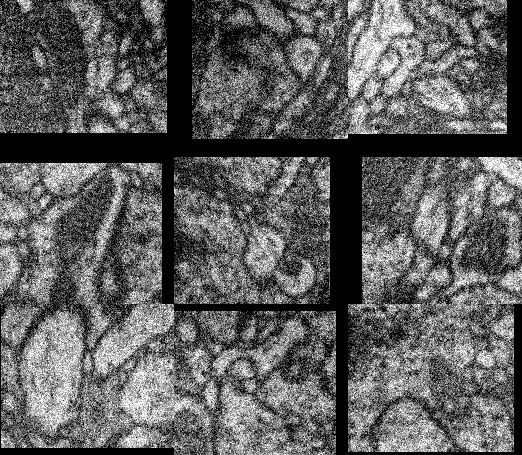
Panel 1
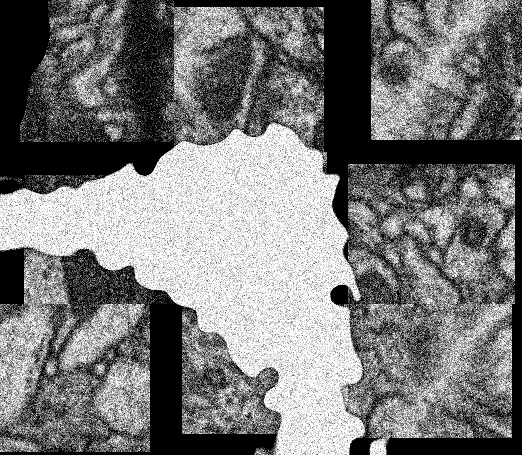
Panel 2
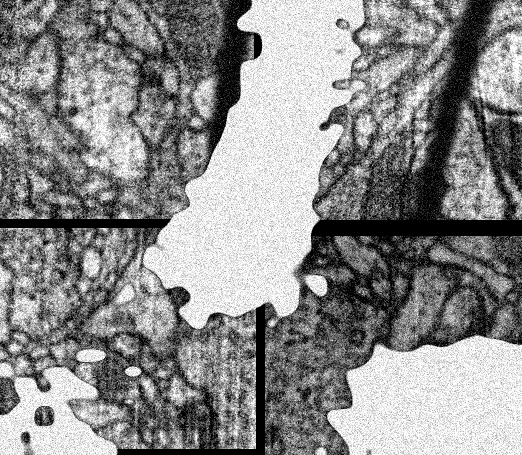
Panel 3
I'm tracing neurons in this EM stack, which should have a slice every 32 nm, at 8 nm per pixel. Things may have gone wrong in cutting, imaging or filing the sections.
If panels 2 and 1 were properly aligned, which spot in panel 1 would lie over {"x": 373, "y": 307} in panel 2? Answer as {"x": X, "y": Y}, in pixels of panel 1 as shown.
{"x": 376, "y": 316}

